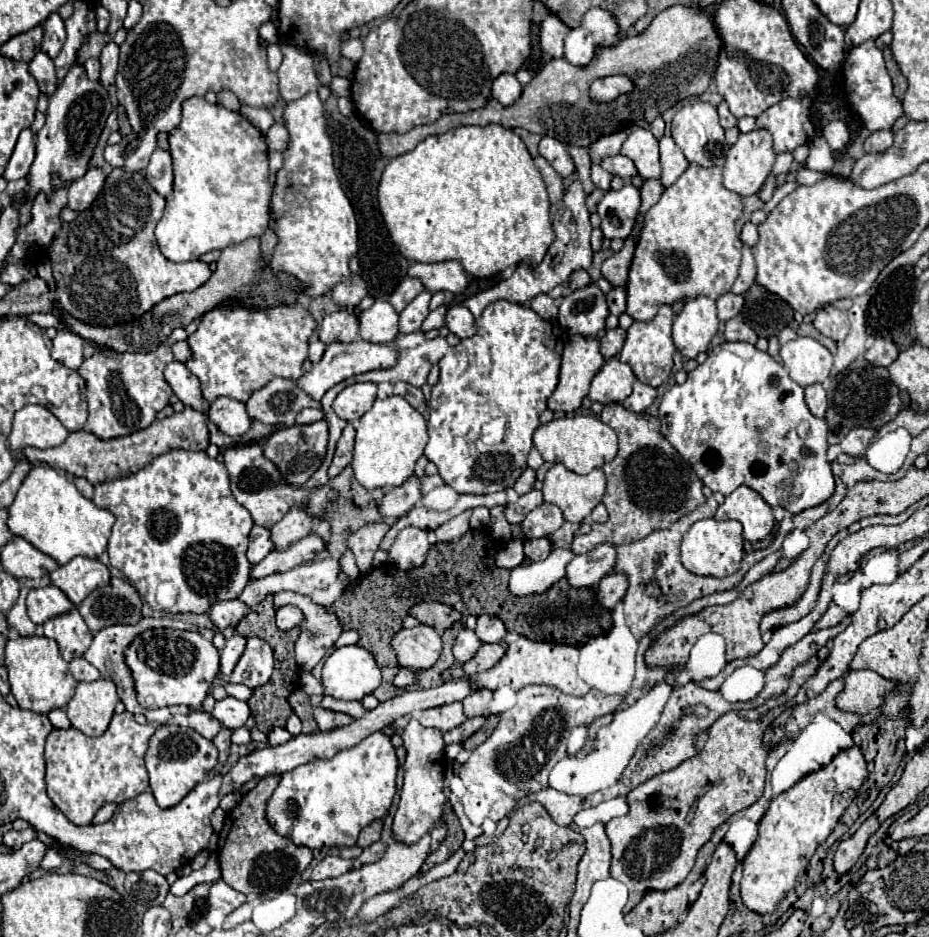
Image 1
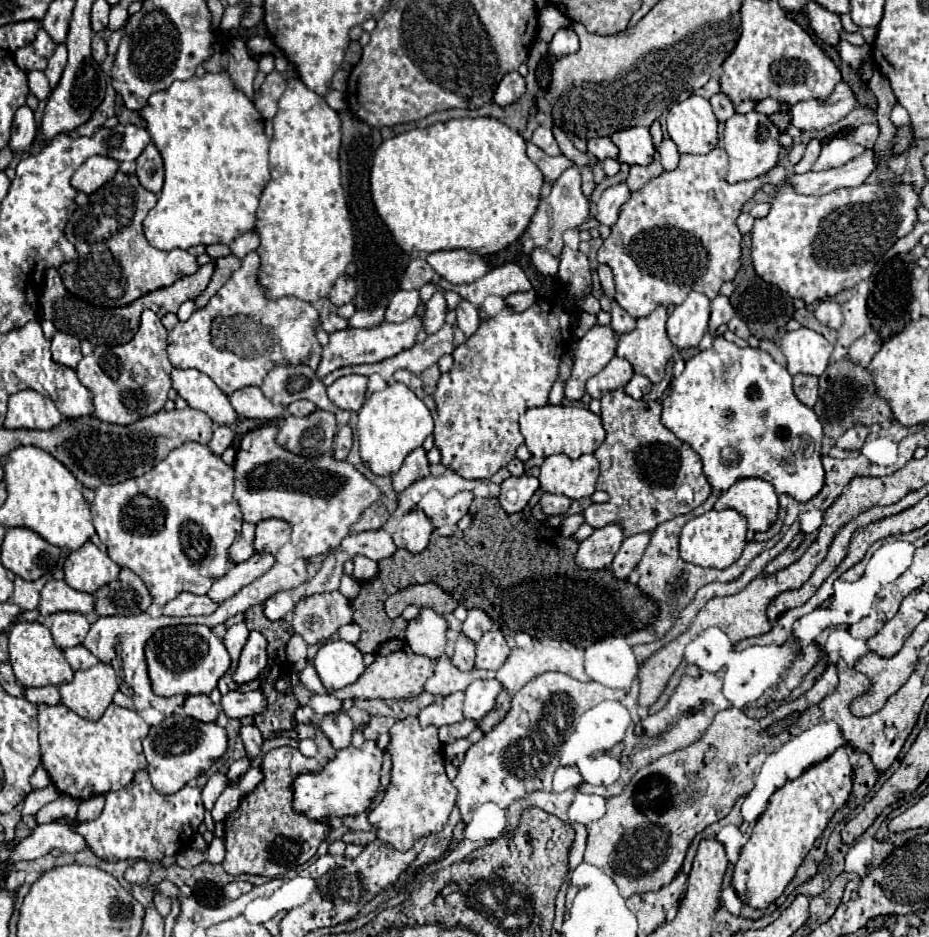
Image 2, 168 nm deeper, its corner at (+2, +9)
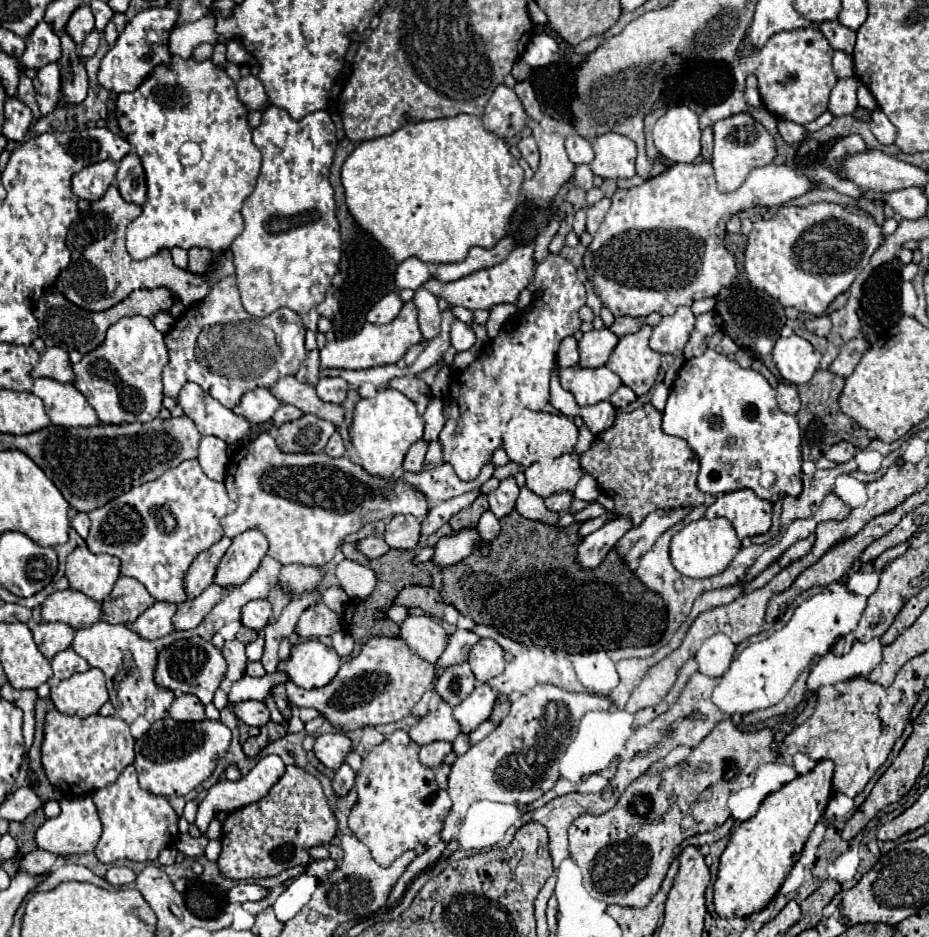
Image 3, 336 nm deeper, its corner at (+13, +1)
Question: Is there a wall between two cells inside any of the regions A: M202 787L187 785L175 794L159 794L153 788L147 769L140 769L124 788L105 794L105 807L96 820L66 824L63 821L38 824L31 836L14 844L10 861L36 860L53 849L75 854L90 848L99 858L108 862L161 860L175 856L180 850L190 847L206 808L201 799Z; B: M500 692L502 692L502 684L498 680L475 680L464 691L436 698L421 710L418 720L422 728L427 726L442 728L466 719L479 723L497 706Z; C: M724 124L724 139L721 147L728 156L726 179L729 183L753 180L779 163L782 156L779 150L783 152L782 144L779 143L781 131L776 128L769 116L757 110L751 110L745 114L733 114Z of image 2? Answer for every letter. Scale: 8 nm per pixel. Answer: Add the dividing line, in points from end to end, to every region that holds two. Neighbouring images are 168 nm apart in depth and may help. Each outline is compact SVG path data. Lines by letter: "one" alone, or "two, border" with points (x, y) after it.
A: two, border (75, 824), (74, 827), (85, 838), (88, 846)
B: two, border (464, 691), (462, 714), (466, 718)
C: one

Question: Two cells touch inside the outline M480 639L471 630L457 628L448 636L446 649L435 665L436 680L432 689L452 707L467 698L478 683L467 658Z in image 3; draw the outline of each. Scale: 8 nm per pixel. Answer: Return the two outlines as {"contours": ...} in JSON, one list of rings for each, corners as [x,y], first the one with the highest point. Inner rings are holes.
{"contours":[[[[457,628],[454,634],[448,636],[447,646],[444,653],[440,656],[436,663],[436,676],[442,675],[447,667],[454,664],[460,664],[467,661],[471,648],[476,645],[479,640],[477,634],[471,630]]],[[[465,661],[447,667],[442,675],[436,676],[432,689],[441,696],[443,701],[454,707],[474,691],[477,683],[470,665]]]]}

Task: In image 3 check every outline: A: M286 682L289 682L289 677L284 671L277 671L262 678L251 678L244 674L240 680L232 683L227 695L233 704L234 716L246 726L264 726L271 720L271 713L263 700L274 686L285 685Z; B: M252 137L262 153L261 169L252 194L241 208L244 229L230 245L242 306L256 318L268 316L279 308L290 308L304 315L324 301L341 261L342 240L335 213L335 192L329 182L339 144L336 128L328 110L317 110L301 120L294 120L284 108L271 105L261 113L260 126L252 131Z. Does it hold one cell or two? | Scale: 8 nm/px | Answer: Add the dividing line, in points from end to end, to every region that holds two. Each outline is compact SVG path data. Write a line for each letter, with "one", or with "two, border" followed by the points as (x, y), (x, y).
A: two, border (262, 701), (246, 699), (233, 705)
B: one

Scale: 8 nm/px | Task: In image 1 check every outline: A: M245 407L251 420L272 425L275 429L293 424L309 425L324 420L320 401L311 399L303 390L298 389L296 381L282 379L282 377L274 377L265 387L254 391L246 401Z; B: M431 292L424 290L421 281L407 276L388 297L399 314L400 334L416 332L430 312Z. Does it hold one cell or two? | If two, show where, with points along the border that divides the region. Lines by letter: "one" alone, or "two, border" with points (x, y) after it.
A: two, border (321, 409), (316, 407), (303, 408), (295, 416), (296, 423)
B: two, border (424, 290), (411, 301), (400, 314)

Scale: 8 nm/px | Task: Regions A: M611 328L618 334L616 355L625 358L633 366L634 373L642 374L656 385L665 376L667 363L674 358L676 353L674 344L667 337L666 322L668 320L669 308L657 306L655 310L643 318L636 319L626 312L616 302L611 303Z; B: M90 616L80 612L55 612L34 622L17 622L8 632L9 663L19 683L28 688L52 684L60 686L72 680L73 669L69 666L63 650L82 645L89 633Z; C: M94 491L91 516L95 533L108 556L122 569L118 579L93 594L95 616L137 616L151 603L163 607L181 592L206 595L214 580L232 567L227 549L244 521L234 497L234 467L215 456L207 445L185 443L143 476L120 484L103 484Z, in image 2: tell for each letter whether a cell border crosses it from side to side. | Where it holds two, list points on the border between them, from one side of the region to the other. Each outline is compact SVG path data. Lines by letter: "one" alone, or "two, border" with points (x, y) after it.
A: two, border (637, 319), (636, 327), (633, 330), (618, 335)
B: two, border (38, 620), (50, 631), (52, 640), (62, 650)
C: two, border (121, 568), (130, 569), (144, 583), (153, 602)

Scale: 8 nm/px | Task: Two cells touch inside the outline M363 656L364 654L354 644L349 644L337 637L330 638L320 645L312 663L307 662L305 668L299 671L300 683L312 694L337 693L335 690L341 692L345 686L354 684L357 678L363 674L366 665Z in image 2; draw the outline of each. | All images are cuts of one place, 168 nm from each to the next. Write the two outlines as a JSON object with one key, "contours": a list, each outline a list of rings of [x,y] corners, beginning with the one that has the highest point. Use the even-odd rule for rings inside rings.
{"contours":[[[[333,637],[320,645],[312,664],[328,693],[354,684],[365,669],[364,654],[354,644]]],[[[306,663],[305,668],[299,671],[299,680],[300,683],[303,684],[303,687],[307,688],[308,692],[312,694],[328,694],[327,689],[321,683],[319,675],[317,675],[317,671],[315,671],[315,667],[313,667],[312,663]]]]}

